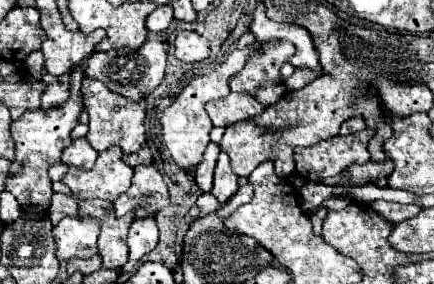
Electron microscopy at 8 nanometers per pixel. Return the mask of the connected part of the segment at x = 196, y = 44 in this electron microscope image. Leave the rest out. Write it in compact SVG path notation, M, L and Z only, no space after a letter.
M180 31L176 35L176 43L174 43L174 55L180 61L202 61L210 55L210 43L206 37L198 35L196 31Z

